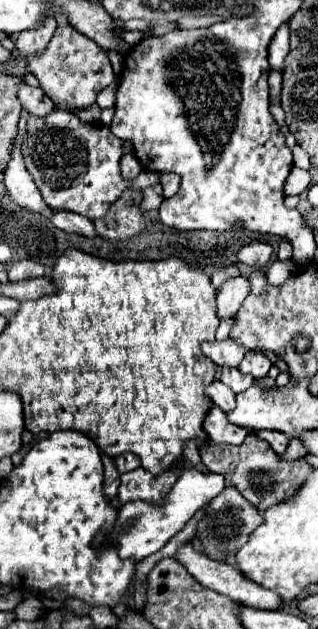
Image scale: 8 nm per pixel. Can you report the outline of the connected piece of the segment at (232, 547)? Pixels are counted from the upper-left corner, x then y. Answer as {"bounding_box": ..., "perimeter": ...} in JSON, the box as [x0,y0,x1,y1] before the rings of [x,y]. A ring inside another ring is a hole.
{"bounding_box":[197,487,261,561],"perimeter":[[[225,487],[211,503],[209,503],[209,511],[207,517],[199,521],[199,529],[197,529],[197,539],[203,543],[205,555],[209,559],[217,559],[221,561],[229,551],[237,551],[247,543],[249,533],[253,531],[253,527],[257,527],[261,523],[261,513],[235,489],[235,487]]]}

